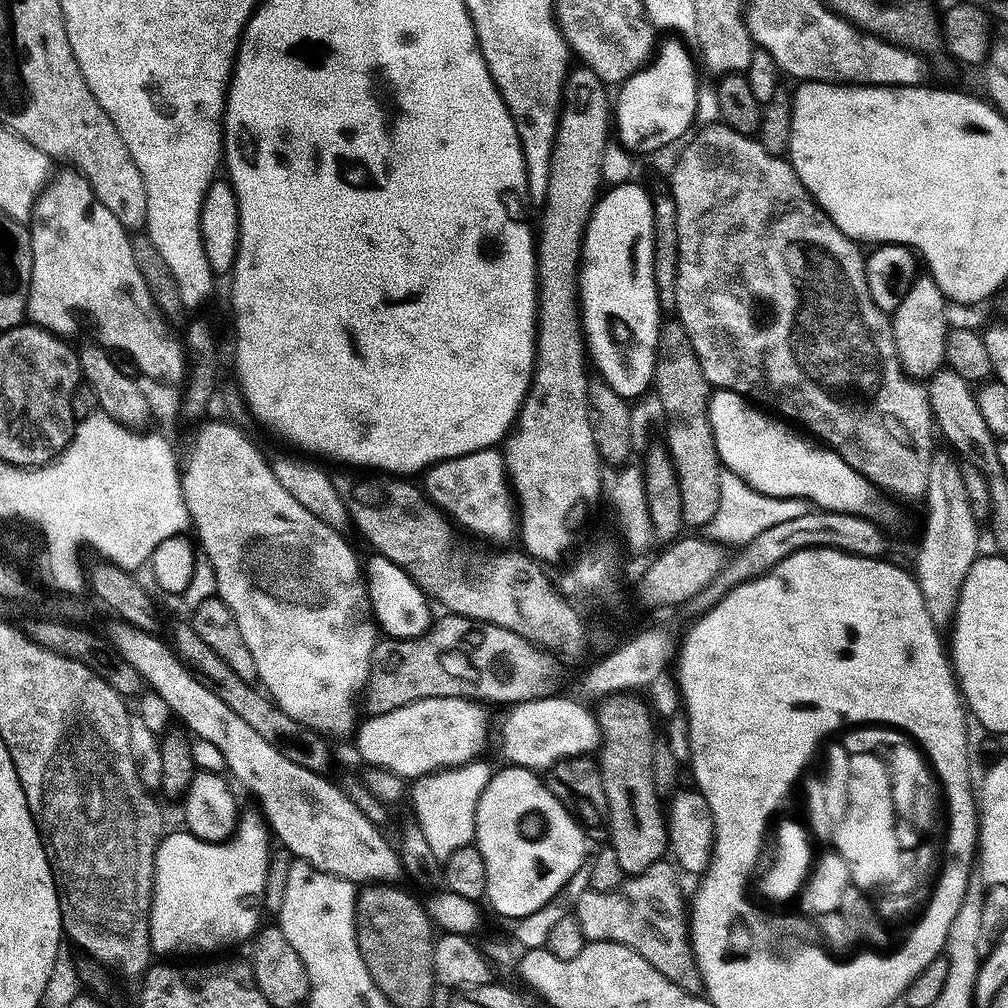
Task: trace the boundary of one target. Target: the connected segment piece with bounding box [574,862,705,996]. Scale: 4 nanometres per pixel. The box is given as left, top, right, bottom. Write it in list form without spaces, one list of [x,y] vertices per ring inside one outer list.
[[[675,863],[655,864],[646,874],[625,879],[621,888],[610,894],[584,890],[574,915],[582,926],[585,941],[630,946],[630,950],[642,954],[658,974],[666,974],[670,982],[682,986],[691,996],[704,996],[704,979],[690,935],[690,912],[686,900],[684,904],[684,888],[679,878]]]

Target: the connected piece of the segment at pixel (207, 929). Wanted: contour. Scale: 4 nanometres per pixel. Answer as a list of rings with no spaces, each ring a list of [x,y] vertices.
[[[245,811],[232,839],[224,844],[208,844],[192,833],[169,833],[161,841],[155,860],[155,894],[152,899],[151,942],[155,955],[180,952],[214,952],[251,941],[261,929],[265,891],[268,889],[272,834],[264,816]]]

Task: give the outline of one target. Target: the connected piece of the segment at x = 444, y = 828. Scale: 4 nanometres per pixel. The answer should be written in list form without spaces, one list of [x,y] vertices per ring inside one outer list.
[[[473,762],[464,765],[463,768],[449,768],[446,772],[435,772],[433,776],[424,776],[415,781],[413,790],[410,792],[410,804],[416,807],[416,812],[424,816],[422,823],[423,832],[432,843],[434,855],[441,862],[450,858],[457,850],[469,847],[476,839],[476,815],[478,814],[478,802],[486,790],[486,786],[491,782],[494,775],[493,769],[483,768],[483,763]]]

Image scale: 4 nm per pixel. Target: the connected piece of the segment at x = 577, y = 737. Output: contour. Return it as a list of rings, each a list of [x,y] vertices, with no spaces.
[[[553,694],[542,700],[509,707],[508,717],[500,728],[500,756],[504,759],[503,763],[544,774],[565,760],[579,760],[599,753],[602,743],[600,724],[593,709],[587,703],[576,700],[566,700],[559,694]]]

